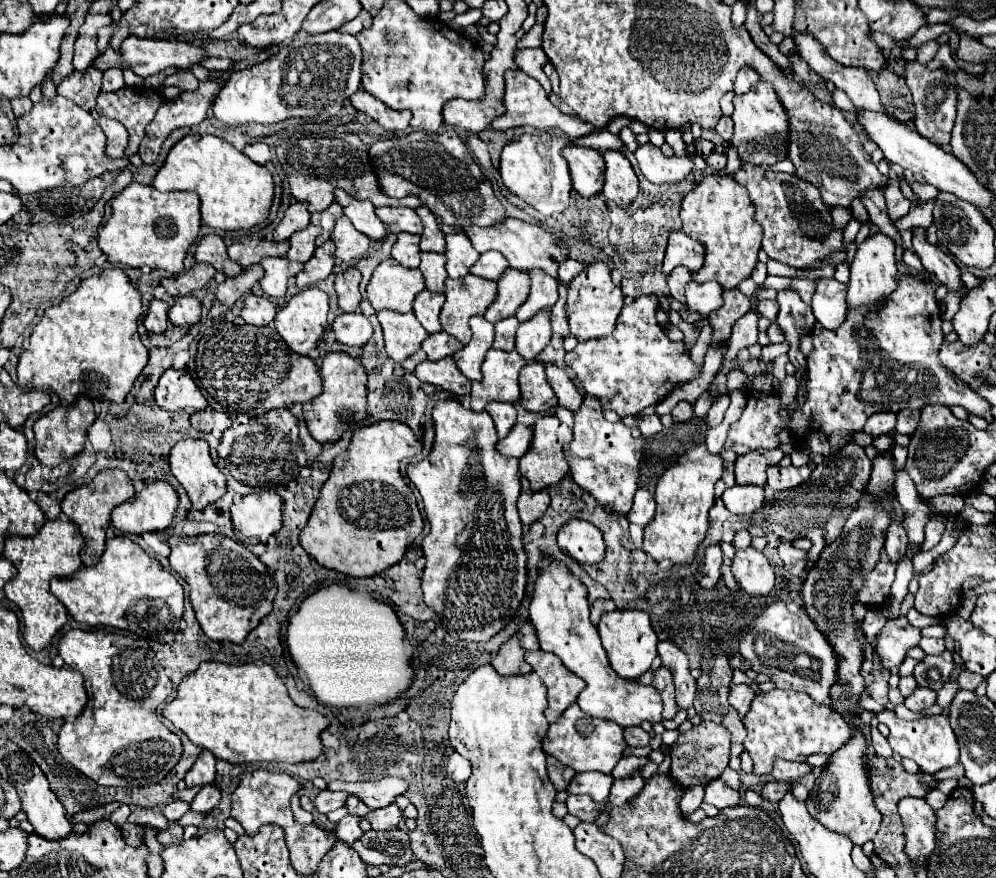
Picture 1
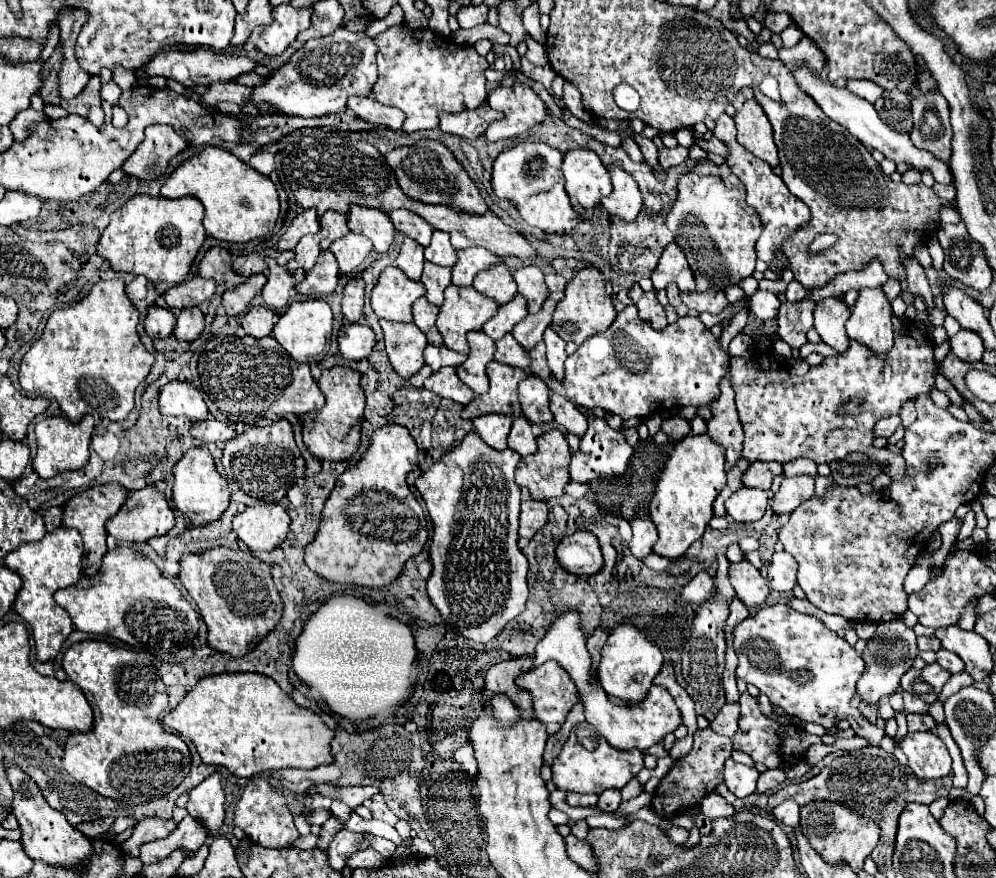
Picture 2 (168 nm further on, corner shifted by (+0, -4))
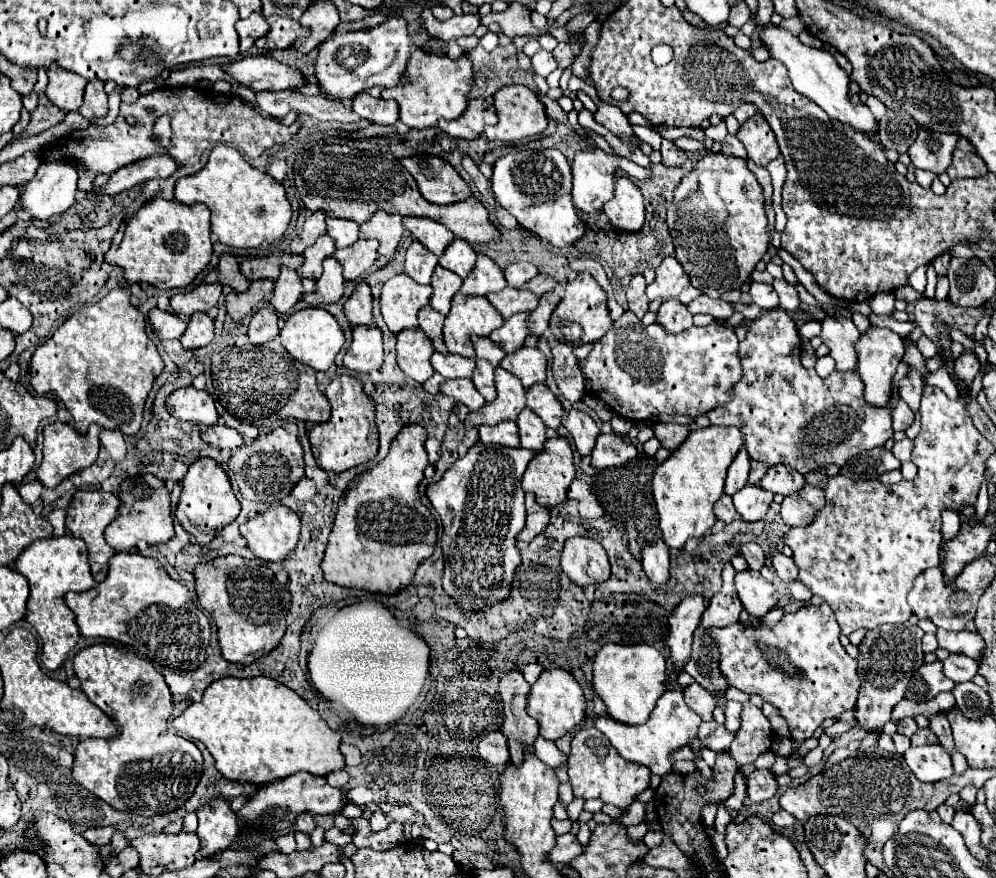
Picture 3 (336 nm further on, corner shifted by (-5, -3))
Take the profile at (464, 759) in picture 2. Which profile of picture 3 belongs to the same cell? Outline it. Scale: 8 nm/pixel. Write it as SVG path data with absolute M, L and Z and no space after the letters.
M492 731L490 735L484 735L478 745L478 757L490 765L500 765L500 769L506 765L508 757L508 747L506 747L506 737L500 735L498 731Z

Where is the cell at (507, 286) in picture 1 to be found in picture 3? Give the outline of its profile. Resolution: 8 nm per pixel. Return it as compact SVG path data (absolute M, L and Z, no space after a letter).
M516 313L510 319L504 321L504 325L500 329L494 329L490 339L502 347L506 353L514 353L516 349L520 349L524 345L524 339L528 337L528 329L524 325L528 313Z

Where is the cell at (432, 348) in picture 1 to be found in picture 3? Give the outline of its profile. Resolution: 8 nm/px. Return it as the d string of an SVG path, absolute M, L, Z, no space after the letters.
M436 351L432 355L432 367L434 367L434 371L438 371L446 379L454 379L454 377L468 377L470 379L476 363L474 363L474 359Z

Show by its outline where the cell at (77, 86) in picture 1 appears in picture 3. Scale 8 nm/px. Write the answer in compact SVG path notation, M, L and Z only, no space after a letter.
M94 79L88 81L84 91L84 103L78 111L88 121L104 117L108 113L108 97L104 91L104 81L94 81Z

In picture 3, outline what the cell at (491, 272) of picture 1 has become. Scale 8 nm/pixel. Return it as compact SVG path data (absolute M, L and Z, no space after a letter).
M508 285L500 293L488 293L486 299L500 311L504 319L520 311L534 311L538 305L538 297L534 293L524 291L524 289L514 289Z

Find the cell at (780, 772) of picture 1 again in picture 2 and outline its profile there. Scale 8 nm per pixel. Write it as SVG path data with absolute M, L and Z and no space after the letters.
M783 768L767 770L767 772L759 774L757 790L755 790L755 792L769 792L769 790L775 790L777 784L781 784L781 782L785 782L785 772L783 772Z

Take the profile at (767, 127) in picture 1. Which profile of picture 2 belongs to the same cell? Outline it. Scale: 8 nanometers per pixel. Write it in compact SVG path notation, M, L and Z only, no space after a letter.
M755 98L747 100L743 108L735 114L735 126L737 126L737 142L747 152L755 154L757 158L765 160L771 166L779 164L777 146L773 142L773 130L763 110L759 110Z

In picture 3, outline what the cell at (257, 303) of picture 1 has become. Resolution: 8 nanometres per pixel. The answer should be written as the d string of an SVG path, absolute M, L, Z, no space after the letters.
M272 307L258 309L248 325L248 337L252 345L262 345L278 335L278 315Z

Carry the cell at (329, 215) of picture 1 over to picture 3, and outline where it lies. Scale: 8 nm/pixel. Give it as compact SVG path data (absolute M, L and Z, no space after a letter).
M326 219L328 235L336 241L336 247L348 247L358 239L358 223L348 219Z

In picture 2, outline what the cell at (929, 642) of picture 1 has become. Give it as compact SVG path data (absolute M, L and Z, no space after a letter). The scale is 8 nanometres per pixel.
M943 648L937 652L937 664L939 664L943 670L951 672L951 674L957 674L957 672L963 672L963 670L965 670L963 660L961 660L957 654L947 652L947 650L943 650Z

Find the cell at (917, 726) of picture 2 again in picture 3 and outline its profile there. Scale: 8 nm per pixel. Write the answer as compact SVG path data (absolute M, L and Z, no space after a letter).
M920 727L910 739L912 739L912 745L928 745L928 743L936 743L938 741L938 737L928 727Z

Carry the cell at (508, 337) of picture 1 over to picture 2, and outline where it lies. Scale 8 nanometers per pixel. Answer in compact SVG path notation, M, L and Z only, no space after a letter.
M511 334L503 336L497 342L495 360L501 362L501 364L507 364L507 366L513 366L513 368L523 368L527 372L529 372L529 366L531 366L529 352L523 346L519 346L519 342Z

